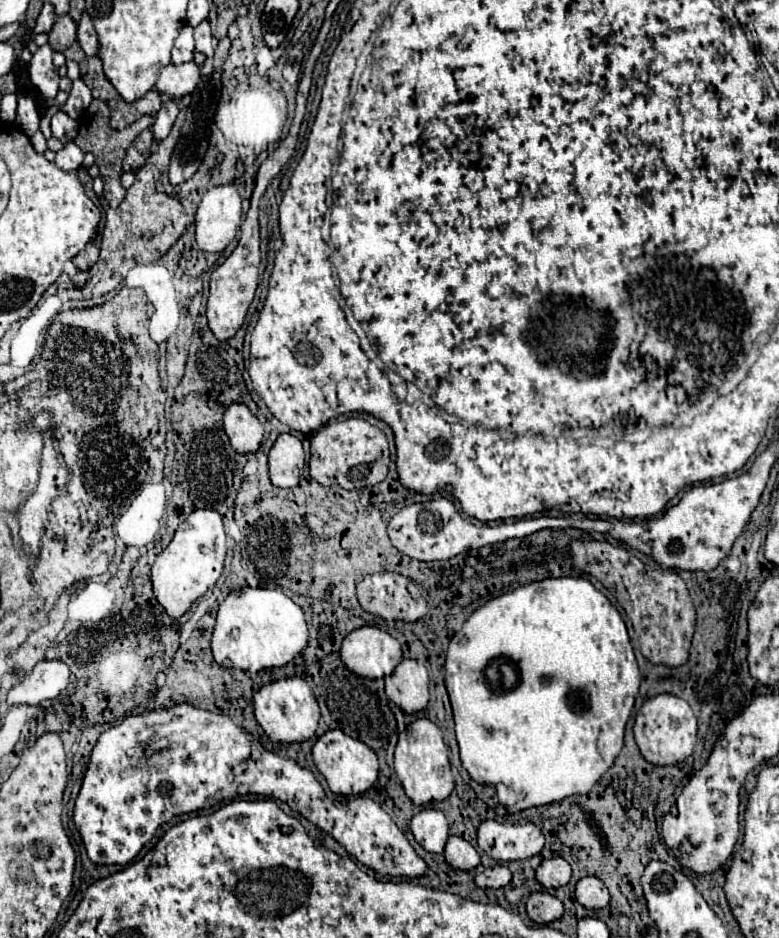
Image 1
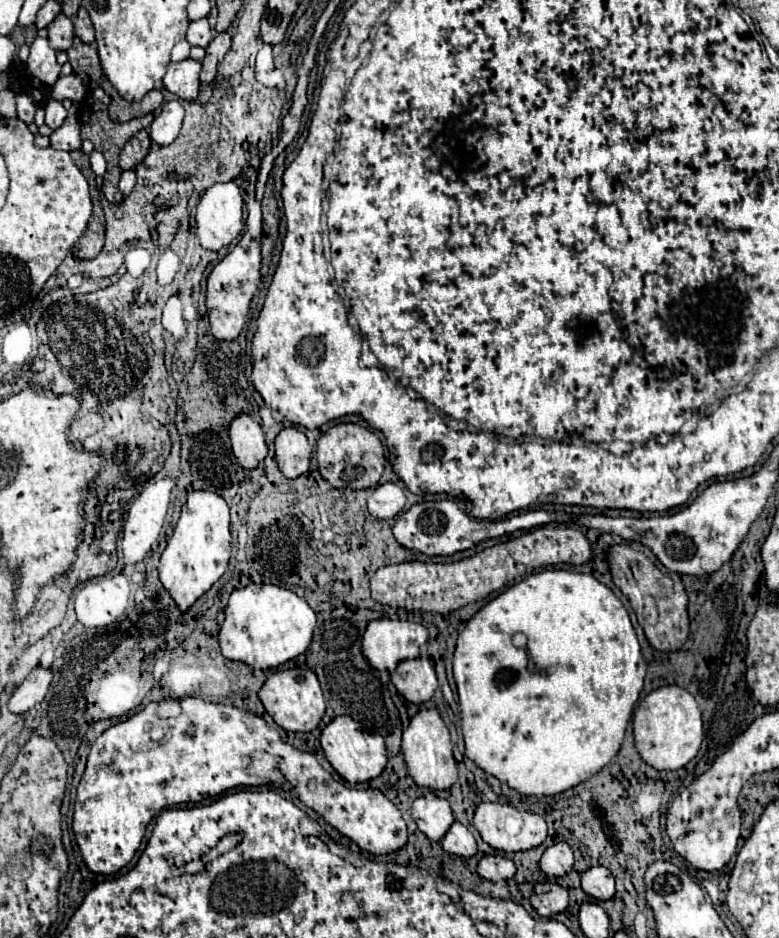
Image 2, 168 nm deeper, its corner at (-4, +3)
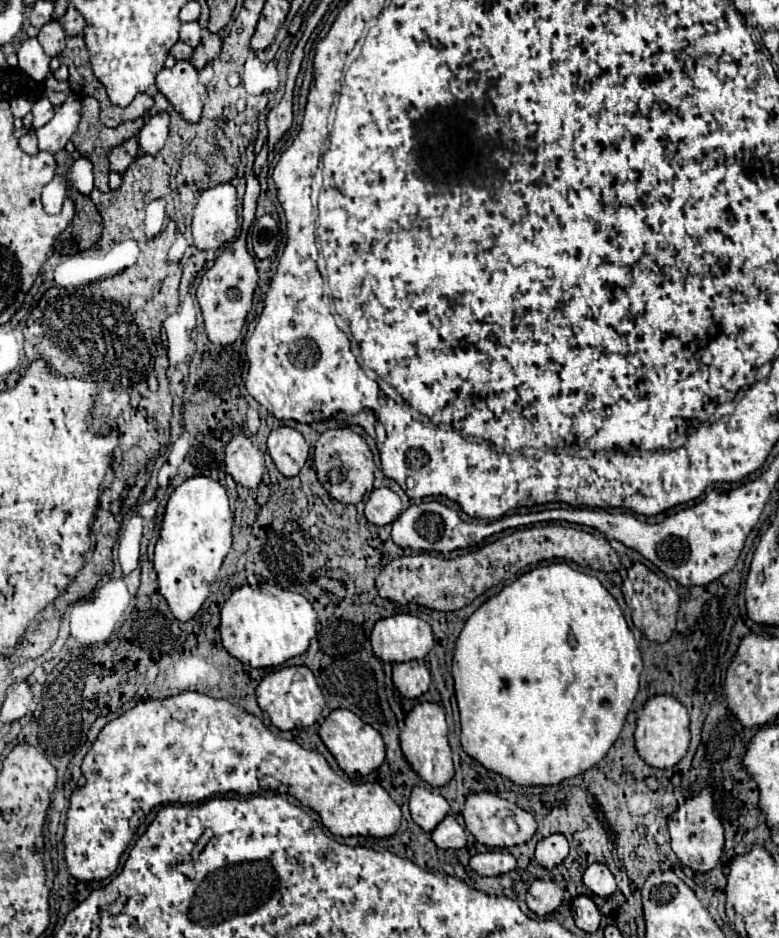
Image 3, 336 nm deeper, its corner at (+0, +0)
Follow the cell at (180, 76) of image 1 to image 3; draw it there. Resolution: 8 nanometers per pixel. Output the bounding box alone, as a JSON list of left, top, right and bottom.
[156,61,206,123]

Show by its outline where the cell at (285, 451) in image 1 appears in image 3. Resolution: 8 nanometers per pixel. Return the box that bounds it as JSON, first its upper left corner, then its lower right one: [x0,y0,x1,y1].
[268,427,308,477]

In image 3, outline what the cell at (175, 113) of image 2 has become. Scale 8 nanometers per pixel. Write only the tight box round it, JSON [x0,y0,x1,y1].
[138,111,170,153]

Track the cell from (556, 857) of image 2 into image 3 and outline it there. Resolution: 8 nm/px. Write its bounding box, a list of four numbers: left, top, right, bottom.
[536,833,568,869]

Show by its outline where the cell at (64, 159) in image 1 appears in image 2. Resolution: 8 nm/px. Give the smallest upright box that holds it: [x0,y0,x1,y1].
[50,104,82,150]

